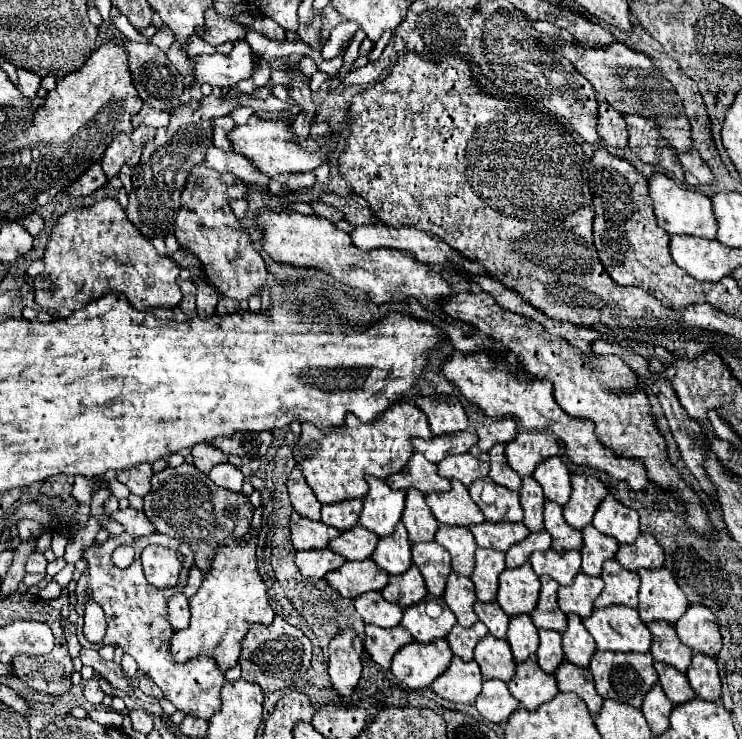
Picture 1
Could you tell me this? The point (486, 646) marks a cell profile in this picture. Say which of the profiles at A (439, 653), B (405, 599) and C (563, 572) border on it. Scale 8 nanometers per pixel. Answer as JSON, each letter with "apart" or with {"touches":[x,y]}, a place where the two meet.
{"A":"apart","B":"apart","C":"apart"}

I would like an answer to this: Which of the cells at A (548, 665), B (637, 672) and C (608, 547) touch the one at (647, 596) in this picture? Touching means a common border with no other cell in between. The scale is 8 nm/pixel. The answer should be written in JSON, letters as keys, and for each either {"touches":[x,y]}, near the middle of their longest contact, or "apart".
{"A":"apart","B":"apart","C":"apart"}

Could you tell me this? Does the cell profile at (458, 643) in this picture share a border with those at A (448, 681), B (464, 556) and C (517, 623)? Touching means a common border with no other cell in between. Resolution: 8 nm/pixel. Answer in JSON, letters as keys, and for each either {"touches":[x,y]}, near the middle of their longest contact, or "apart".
{"A":{"touches":[463,659]},"B":"apart","C":"apart"}

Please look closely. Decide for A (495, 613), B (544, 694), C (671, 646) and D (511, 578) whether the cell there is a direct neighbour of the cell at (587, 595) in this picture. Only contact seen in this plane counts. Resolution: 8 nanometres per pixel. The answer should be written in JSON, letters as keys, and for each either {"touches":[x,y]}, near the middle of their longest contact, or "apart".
{"A":"apart","B":"apart","C":"apart","D":"apart"}

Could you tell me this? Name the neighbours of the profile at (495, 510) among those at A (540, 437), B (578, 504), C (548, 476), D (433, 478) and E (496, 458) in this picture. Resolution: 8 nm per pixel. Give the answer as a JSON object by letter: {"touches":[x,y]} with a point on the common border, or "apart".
{"A":"apart","B":"apart","C":"apart","D":"apart","E":{"touches":[501,485]}}

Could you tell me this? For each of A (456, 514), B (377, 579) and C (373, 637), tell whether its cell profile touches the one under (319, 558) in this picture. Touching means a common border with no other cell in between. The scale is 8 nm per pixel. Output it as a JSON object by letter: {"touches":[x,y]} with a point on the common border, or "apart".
{"A":"apart","B":{"touches":[333,569]},"C":"apart"}

